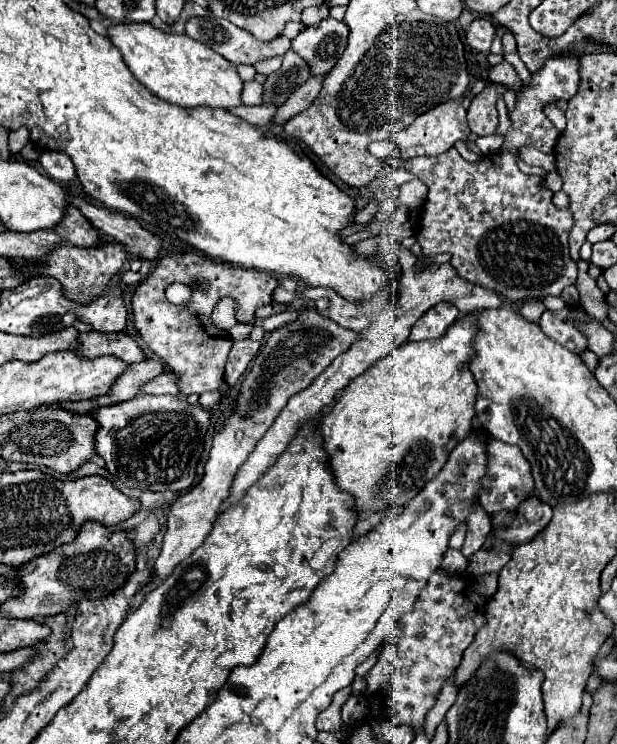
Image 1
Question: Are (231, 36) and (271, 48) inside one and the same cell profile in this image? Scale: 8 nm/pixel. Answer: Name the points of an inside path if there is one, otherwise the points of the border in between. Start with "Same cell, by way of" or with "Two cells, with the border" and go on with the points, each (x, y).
Same cell, by way of (248, 43)

